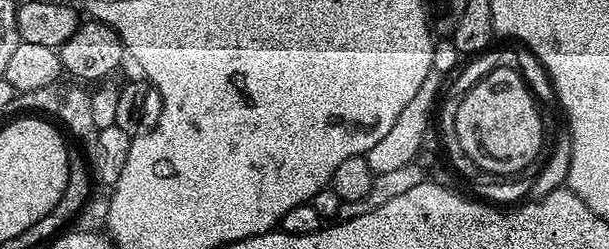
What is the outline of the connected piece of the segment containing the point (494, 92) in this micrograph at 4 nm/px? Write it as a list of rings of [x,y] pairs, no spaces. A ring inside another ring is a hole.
[[[496,67],[484,75],[456,103],[456,132],[462,149],[476,162],[481,172],[493,171],[496,175],[516,177],[531,162],[539,160],[543,139],[546,136],[540,111],[524,84],[524,79],[512,67]]]

